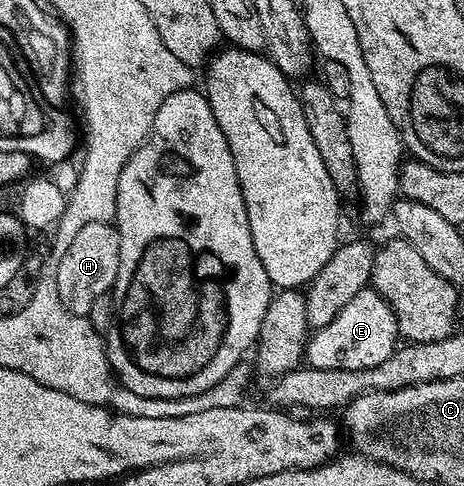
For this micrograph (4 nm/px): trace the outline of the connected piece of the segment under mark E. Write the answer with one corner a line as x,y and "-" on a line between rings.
367,287
358,292
351,301
328,323
328,327
313,330
306,342
305,364
312,369
371,369
393,355
400,344
398,320
392,307
374,288

